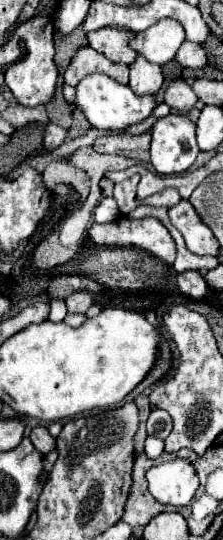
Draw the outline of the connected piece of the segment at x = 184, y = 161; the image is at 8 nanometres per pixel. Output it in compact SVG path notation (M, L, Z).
M169 113L155 121L151 133L151 165L157 173L183 173L195 163L199 147L195 143L195 123L189 117Z

